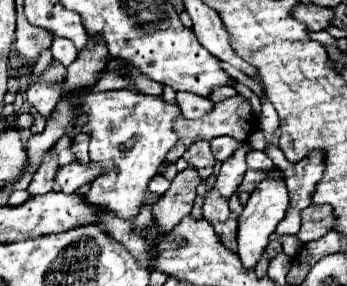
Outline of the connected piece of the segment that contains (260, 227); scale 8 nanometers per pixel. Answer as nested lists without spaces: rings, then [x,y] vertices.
[[[270,169],[266,179],[262,179],[254,193],[250,195],[248,203],[244,205],[244,211],[238,219],[238,257],[242,261],[244,267],[254,267],[262,255],[262,251],[266,249],[268,245],[268,237],[270,233],[274,233],[276,225],[284,219],[286,211],[290,207],[290,199],[288,199],[288,189],[286,189],[286,183],[284,183],[284,175],[280,169]]]

